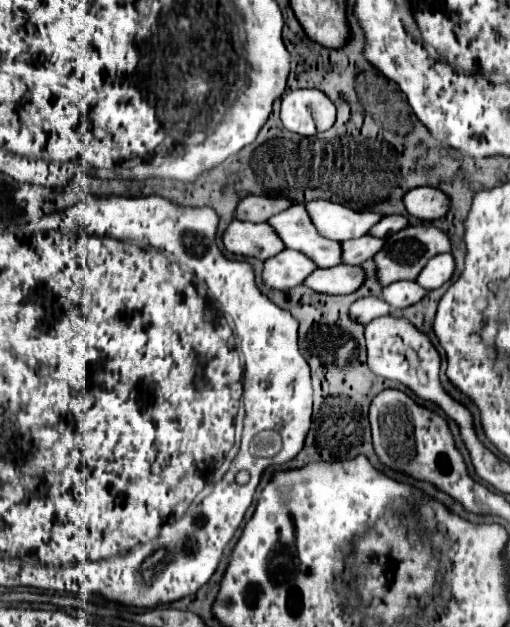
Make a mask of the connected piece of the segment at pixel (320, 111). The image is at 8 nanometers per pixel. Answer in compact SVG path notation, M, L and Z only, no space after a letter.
M294 90L282 98L280 118L290 132L314 136L332 128L336 106L320 90Z

